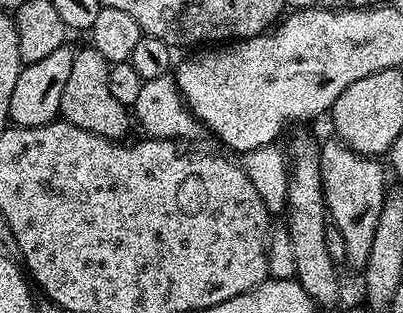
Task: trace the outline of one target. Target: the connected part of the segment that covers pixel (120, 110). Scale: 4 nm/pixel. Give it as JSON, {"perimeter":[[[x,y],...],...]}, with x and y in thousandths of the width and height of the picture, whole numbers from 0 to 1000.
{"perimeter":[[[223,147],[201,150],[181,185],[181,224],[171,233],[171,262],[161,262],[161,300],[151,300],[146,371],[164,393],[201,403],[201,415],[221,415],[243,435],[273,447],[303,450],[315,422],[318,348],[290,313],[280,313],[270,288],[270,224],[275,208],[241,160]]]}

